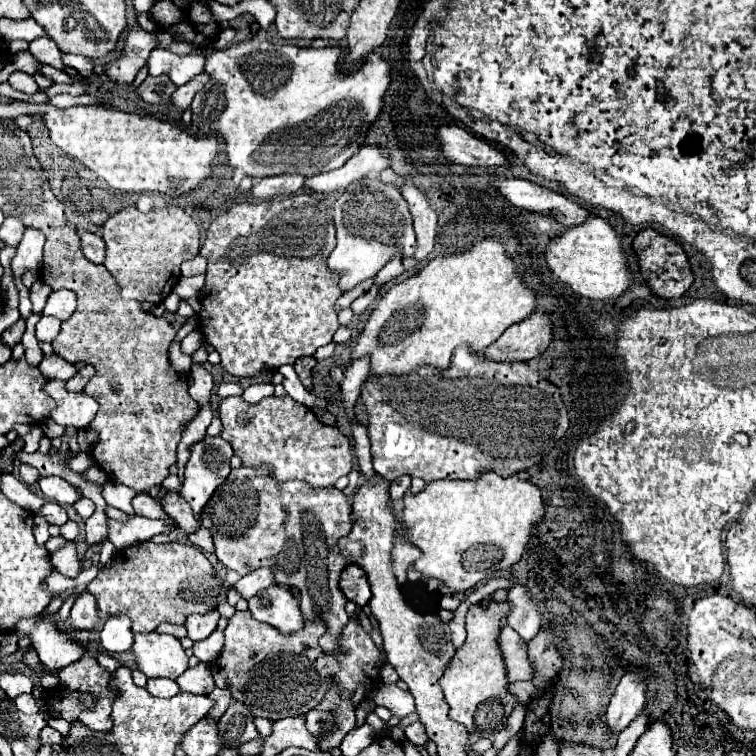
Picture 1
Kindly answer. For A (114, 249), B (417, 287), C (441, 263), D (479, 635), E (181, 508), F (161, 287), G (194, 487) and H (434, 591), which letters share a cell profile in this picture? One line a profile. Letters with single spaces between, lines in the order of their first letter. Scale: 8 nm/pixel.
A F
B C
D
E
G
H

